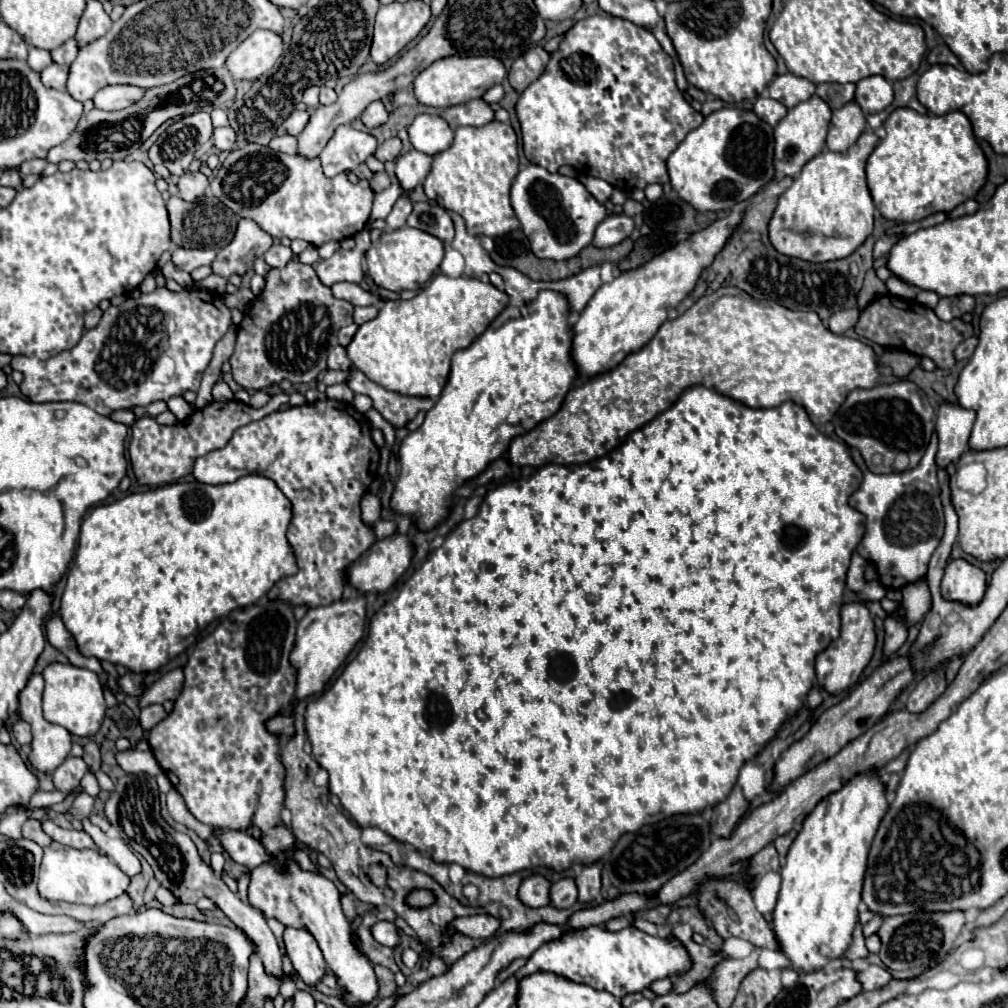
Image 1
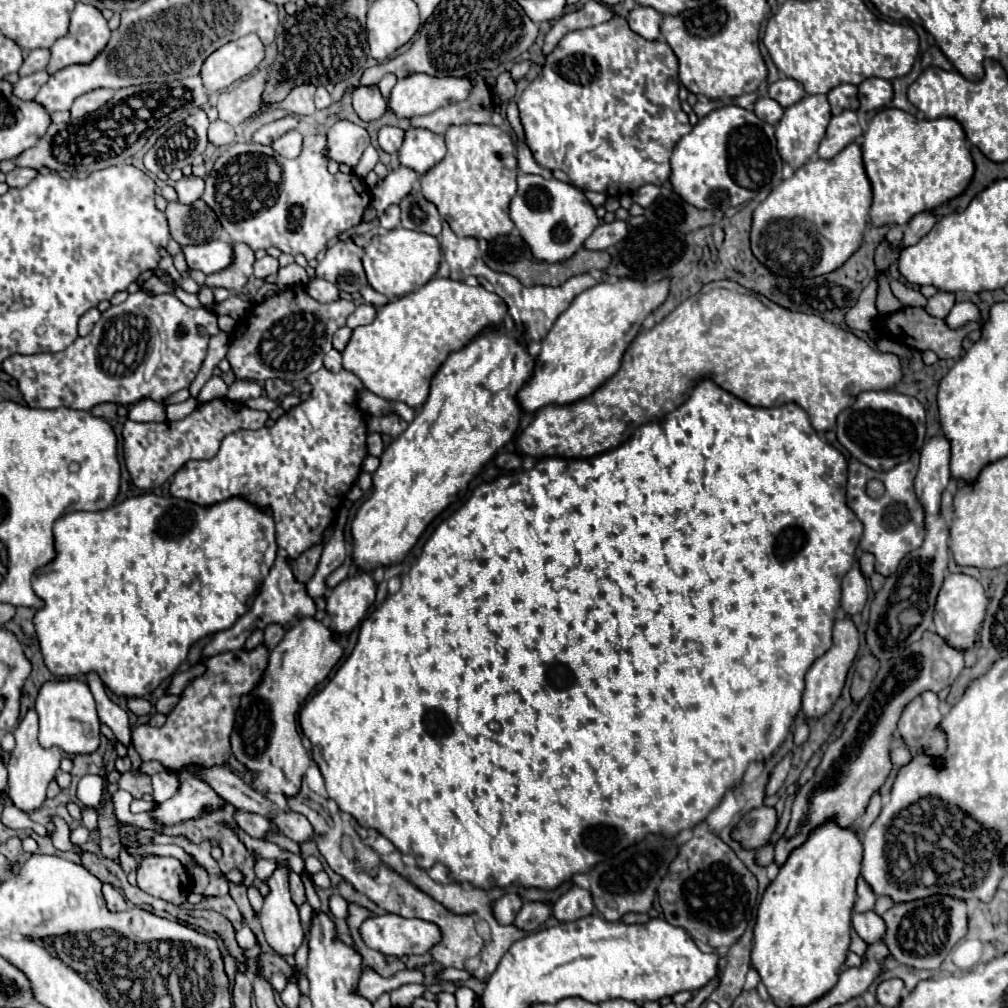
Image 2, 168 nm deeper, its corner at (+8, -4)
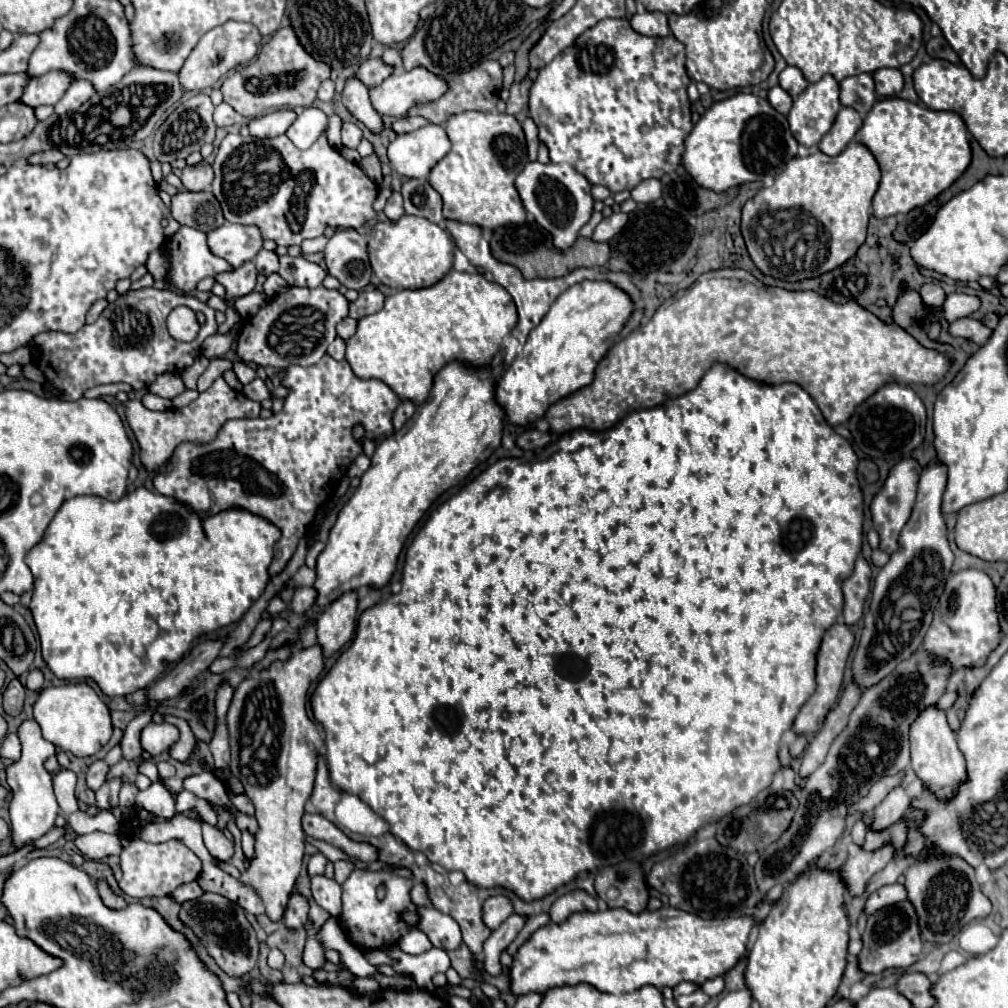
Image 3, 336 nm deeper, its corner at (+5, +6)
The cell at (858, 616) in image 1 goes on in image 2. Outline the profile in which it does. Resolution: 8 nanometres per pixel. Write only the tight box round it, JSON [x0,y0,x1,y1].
[802,618,858,720]

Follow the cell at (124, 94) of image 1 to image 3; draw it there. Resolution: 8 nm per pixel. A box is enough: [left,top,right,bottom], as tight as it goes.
[55,80,95,114]

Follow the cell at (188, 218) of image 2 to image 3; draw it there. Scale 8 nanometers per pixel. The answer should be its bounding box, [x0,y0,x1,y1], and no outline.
[171,190,225,232]

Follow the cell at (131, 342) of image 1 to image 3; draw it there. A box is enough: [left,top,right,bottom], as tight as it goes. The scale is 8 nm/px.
[29,288,215,400]

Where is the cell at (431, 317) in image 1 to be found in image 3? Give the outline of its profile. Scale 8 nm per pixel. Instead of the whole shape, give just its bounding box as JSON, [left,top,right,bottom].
[345,270,517,402]

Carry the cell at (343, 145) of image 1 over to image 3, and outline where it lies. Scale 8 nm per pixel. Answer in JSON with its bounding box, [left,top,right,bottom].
[341,122,363,148]

